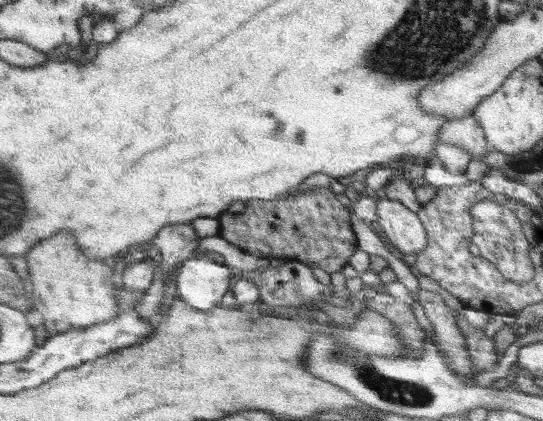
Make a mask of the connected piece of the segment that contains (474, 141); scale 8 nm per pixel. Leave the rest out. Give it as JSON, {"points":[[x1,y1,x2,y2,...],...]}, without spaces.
{"points":[[470,111,462,118,449,119,438,132,438,143,448,143,466,150,473,159,482,160,488,152,492,152,492,145,486,140,484,131,476,117]]}

